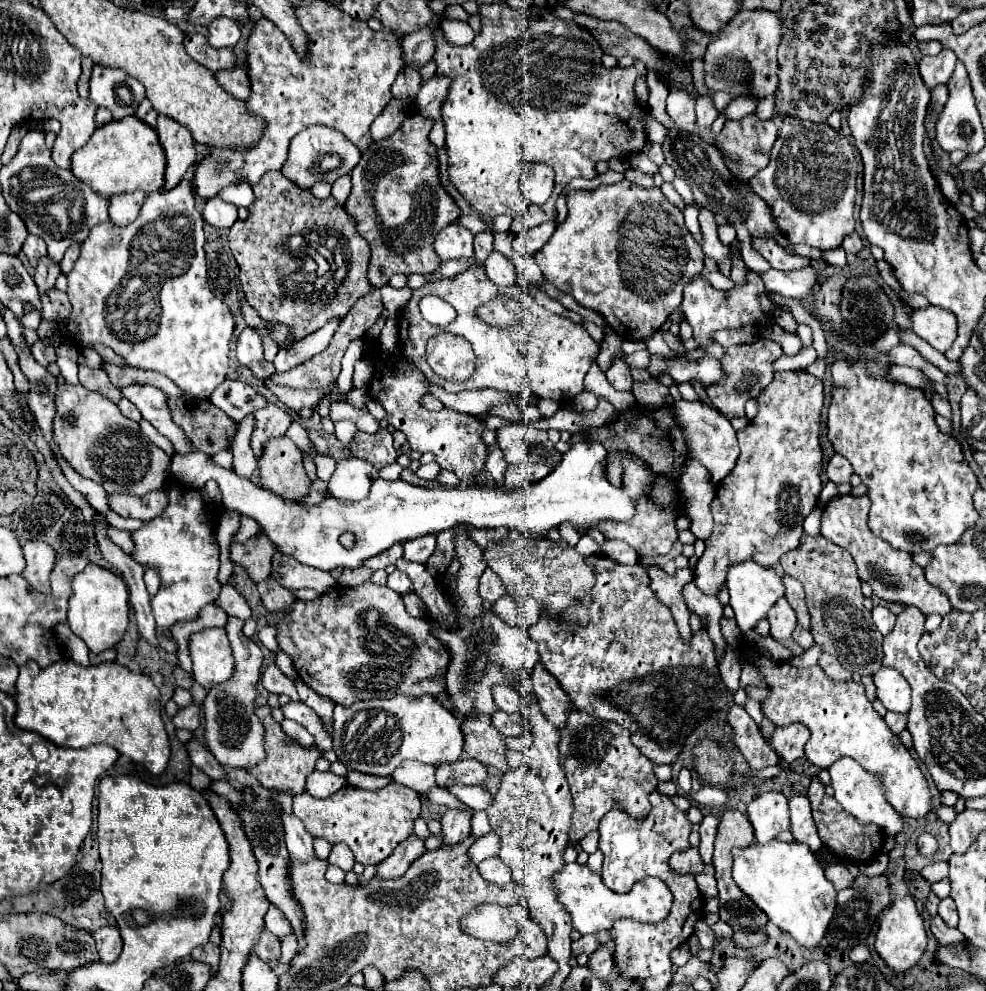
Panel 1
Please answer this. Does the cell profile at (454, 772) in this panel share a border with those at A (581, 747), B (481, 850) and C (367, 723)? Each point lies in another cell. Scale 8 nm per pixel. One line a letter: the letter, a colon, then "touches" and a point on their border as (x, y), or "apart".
A: apart
B: apart
C: touches (450, 762)

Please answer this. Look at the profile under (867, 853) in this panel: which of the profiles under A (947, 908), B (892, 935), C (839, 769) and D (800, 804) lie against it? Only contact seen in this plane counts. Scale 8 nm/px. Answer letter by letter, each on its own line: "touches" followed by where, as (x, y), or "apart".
A: apart
B: apart
C: touches (855, 818)
D: touches (813, 820)

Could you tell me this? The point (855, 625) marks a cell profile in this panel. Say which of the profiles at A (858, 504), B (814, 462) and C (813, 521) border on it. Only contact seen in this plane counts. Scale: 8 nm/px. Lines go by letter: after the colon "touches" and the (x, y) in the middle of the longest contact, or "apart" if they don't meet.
A: touches (847, 551)
B: touches (792, 549)
C: touches (811, 534)

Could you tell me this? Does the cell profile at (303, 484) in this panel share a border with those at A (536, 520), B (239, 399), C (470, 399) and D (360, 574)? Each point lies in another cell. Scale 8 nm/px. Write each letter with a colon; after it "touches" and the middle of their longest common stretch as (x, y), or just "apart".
A: touches (273, 492)
B: apart
C: apart
D: apart

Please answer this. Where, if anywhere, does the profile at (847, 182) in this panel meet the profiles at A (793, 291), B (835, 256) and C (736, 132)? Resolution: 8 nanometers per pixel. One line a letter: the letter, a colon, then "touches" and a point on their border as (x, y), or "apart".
A: apart
B: touches (832, 248)
C: touches (769, 154)

